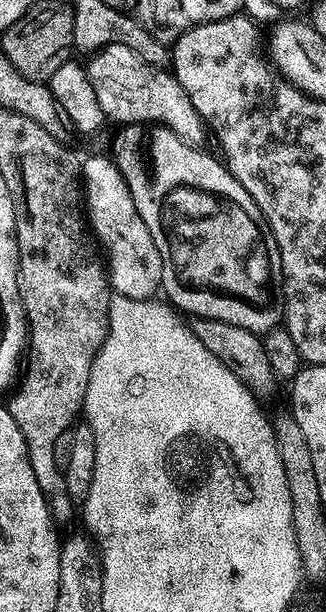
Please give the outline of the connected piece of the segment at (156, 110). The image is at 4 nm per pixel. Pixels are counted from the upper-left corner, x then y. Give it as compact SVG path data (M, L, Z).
M123 43L102 47L93 52L89 59L90 63L85 64L85 71L95 90L95 99L107 120L115 119L118 125L161 125L169 127L184 142L195 142L194 129L200 120L184 89L174 80L169 70L145 63Z

